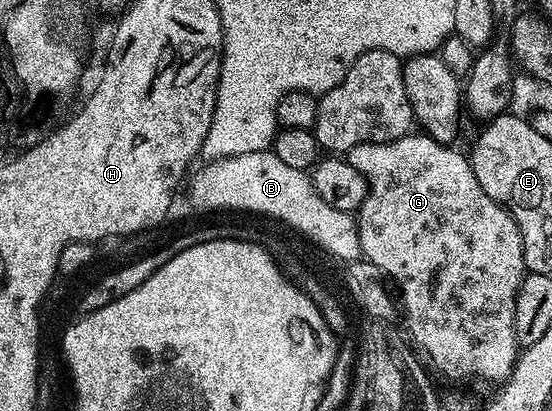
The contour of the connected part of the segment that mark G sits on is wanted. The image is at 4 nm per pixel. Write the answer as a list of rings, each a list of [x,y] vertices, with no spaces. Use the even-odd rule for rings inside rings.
[[[411,132],[405,138],[397,138],[395,142],[365,142],[345,151],[346,162],[365,174],[366,182],[370,185],[364,204],[356,214],[358,235],[365,261],[376,264],[383,275],[390,277],[391,274],[398,281],[398,286],[402,289],[402,302],[406,305],[406,318],[410,321],[410,330],[414,333],[415,340],[418,341],[417,349],[430,357],[429,365],[431,367],[434,365],[444,377],[451,378],[454,382],[479,378],[482,382],[502,384],[514,373],[520,358],[520,339],[518,329],[514,326],[514,313],[518,291],[521,290],[528,274],[526,241],[522,238],[522,227],[519,226],[517,218],[505,206],[498,203],[493,193],[487,192],[480,184],[478,171],[472,165],[471,159],[467,155],[465,158],[460,151],[453,150],[454,148],[453,145],[432,140],[425,132]]]

